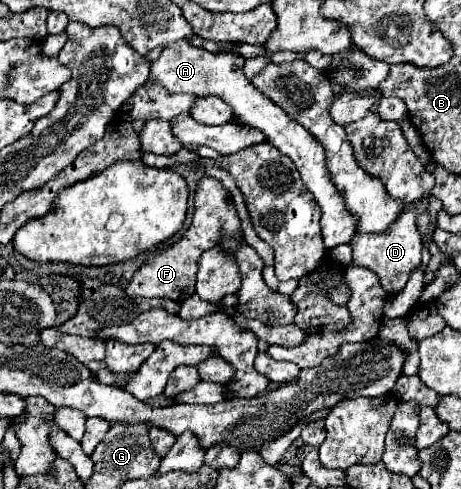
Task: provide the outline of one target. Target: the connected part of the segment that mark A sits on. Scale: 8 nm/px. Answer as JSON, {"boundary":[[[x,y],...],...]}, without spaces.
{"boundary":[[[177,40],[175,44],[169,44],[155,62],[151,62],[149,80],[161,82],[171,94],[191,92],[195,96],[219,96],[223,102],[227,102],[241,122],[261,130],[281,154],[293,160],[293,164],[297,166],[301,174],[303,184],[321,206],[321,212],[323,212],[321,230],[323,230],[325,246],[331,250],[339,244],[349,242],[353,234],[357,232],[357,218],[353,218],[353,214],[345,210],[341,192],[335,190],[335,186],[331,184],[331,178],[325,168],[323,146],[301,124],[293,122],[277,104],[269,102],[265,94],[253,88],[253,84],[243,74],[243,64],[245,64],[245,58],[239,58],[237,54],[211,54],[207,50],[191,46],[187,40]]]}

